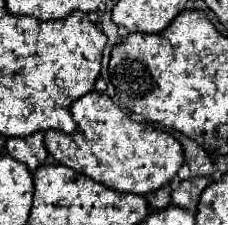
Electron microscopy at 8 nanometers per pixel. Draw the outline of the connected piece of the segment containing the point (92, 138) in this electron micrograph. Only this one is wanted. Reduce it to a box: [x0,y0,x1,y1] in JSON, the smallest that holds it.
[45,91,183,195]

